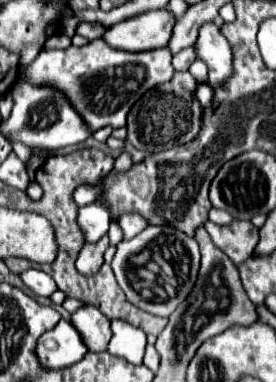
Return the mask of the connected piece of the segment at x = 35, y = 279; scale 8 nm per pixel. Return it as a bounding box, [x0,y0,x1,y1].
[21,269,57,297]

